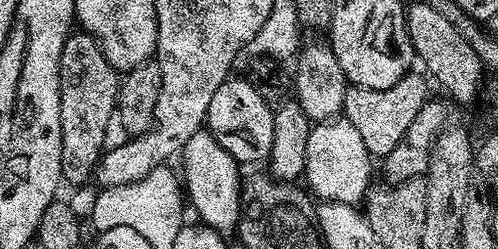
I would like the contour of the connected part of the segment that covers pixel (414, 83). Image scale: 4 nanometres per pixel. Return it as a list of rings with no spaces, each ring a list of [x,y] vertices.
[[[410,72],[402,76],[399,84],[391,84],[391,88],[372,90],[350,85],[345,91],[343,117],[351,124],[355,124],[371,156],[387,155],[391,152],[391,148],[395,148],[395,144],[399,144],[399,140],[403,140],[407,127],[415,121],[419,108],[423,108],[423,104],[430,101],[431,94],[429,94],[428,85],[430,86],[430,83],[424,73]]]

